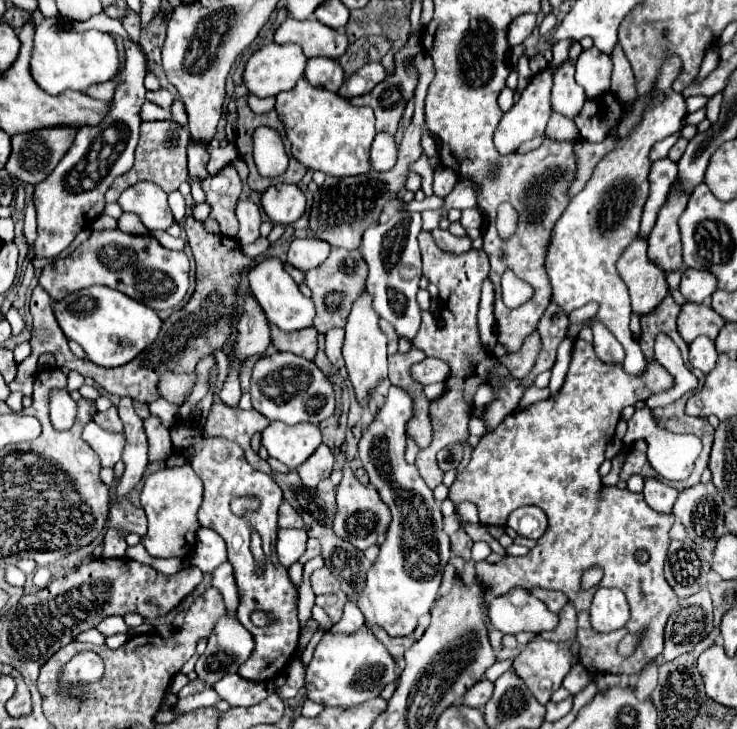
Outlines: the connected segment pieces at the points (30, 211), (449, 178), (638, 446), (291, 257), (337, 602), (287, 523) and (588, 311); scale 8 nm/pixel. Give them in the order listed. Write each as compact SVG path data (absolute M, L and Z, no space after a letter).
M32 199L26 201L26 209L24 209L24 237L28 243L34 243L36 239L36 207Z
M440 165L440 167L434 171L434 183L432 183L432 187L434 187L434 195L438 195L438 197L446 197L446 195L454 189L456 181L458 181L458 175L456 175L452 169Z
M636 441L634 445L628 447L628 451L626 451L626 461L624 461L622 471L620 471L620 479L622 479L622 481L628 481L632 475L642 475L644 479L646 479L646 477L654 477L654 479L662 481L662 477L650 467L646 452L647 443L644 443L644 441Z
M294 239L288 249L288 265L300 269L300 271L310 271L312 267L318 267L330 253L330 245L326 241L318 239Z
M342 591L330 593L330 595L318 595L316 597L316 605L320 605L330 615L330 619L336 621L336 623L342 619L344 603L346 603L346 595Z
M288 501L280 503L280 511L278 511L278 525L288 529L288 527L302 527L300 515L288 505Z
M586 303L584 307L574 309L574 311L568 315L568 319L570 319L570 323L584 323L584 321L592 319L592 317L596 315L596 311L598 311L598 303Z

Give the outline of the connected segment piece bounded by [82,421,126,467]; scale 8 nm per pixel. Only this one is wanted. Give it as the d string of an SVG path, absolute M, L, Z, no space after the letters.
M90 421L84 427L82 437L96 451L96 455L100 457L102 467L114 467L120 461L120 455L122 455L124 443L126 443L124 435L108 433L102 427L98 427L94 421Z

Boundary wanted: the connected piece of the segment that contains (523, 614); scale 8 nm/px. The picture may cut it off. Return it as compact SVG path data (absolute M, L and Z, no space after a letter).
M510 589L506 595L494 597L488 603L488 617L490 623L502 631L502 633L522 633L522 631L532 631L532 633L542 633L542 631L552 631L558 625L558 615L552 613L540 599L532 597L526 589Z

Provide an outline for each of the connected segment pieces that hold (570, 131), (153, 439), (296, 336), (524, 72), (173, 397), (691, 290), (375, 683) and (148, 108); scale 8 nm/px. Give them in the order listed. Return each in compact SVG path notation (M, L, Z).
M552 112L549 118L545 135L548 138L559 141L571 141L578 137L578 130L575 126L568 126L568 124L575 124L573 120L570 120L559 113Z
M150 415L144 419L144 429L150 443L150 463L168 459L172 453L172 443L170 443L170 433L162 425L162 421L156 415Z
M270 325L270 337L272 337L272 345L278 349L278 351L290 351L290 353L296 353L304 359L314 359L316 355L316 329L308 327L308 329L300 329L296 333L284 333L280 329L276 329L276 325Z
M523 54L520 57L517 64L517 72L518 72L518 84L517 91L522 92L530 82L530 79L533 77L533 73L529 66L529 58Z
M162 373L160 385L158 385L160 397L182 407L190 397L196 385L196 379L198 379L196 373L188 373L188 375L186 373Z
M684 269L680 281L680 293L690 303L702 303L716 291L716 277L698 269Z
M364 627L358 631L344 635L326 631L320 643L316 645L314 659L306 669L306 691L308 699L324 705L324 707L352 707L366 699L378 697L384 685L396 681L394 659L388 649Z
M146 101L143 104L140 111L141 120L144 122L148 121L161 121L161 120L171 120L172 115L168 109L160 109L156 103L150 103Z

